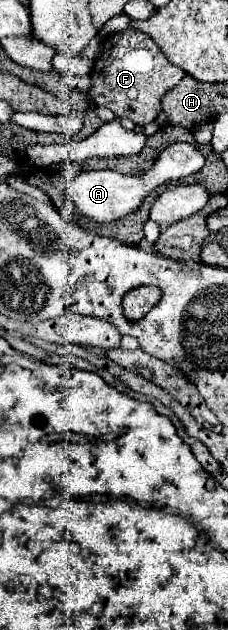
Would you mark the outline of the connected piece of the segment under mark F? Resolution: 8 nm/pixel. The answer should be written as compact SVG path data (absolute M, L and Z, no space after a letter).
M125 29L123 33L113 33L105 37L105 51L103 55L95 61L93 71L91 71L91 89L89 95L93 99L95 105L99 107L107 107L111 109L117 117L127 117L131 121L135 121L137 125L147 125L153 123L155 117L161 113L161 99L167 91L171 91L173 87L177 87L177 83L183 79L183 71L175 65L171 65L167 61L167 57L161 53L161 49L153 43L151 37L147 37L141 31L133 31L133 29Z

